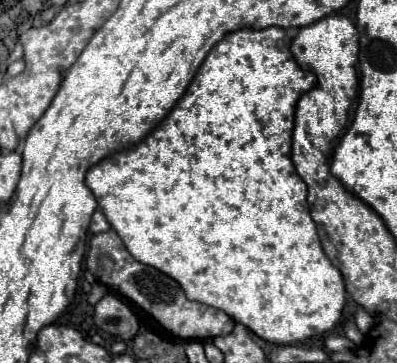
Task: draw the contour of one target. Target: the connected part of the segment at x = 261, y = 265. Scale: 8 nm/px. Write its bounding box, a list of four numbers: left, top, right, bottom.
[85,27,345,345]

